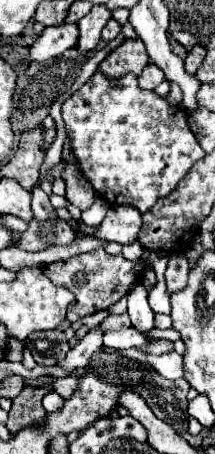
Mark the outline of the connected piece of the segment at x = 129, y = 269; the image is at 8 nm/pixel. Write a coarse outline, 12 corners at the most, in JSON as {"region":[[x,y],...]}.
{"region":[[103,248],[45,266],[75,294],[67,320],[107,310],[139,280]]}

